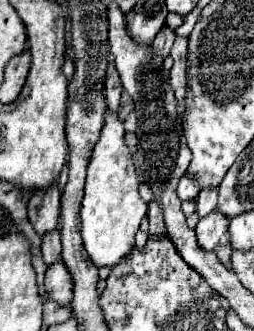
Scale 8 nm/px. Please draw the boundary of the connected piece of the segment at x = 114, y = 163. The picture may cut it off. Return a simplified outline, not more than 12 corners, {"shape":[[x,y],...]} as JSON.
{"shape":[[106,112],[82,200],[90,260],[116,266],[148,204],[118,114]]}

